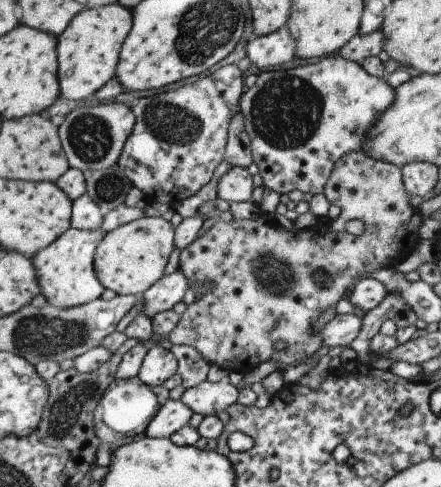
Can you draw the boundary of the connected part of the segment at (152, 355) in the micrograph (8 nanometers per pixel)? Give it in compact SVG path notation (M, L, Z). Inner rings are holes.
M160 344L150 347L147 358L139 374L139 379L151 387L164 385L174 373L179 371L179 360L171 350L164 349Z

